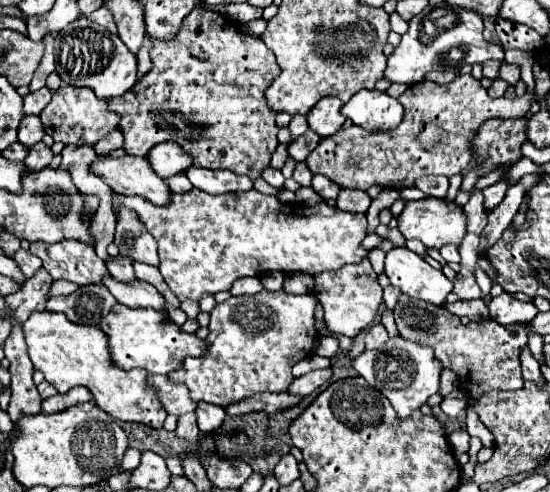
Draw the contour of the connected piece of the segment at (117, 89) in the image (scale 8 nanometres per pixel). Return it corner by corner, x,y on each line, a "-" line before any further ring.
78,19
78,21
70,23
68,27
64,27
60,33
56,33
56,73
60,75
60,79
66,85
90,87
96,93
98,99
106,99
108,101
112,97
124,95
136,83
136,57
124,47
124,43
120,41
118,35
108,33
96,21

